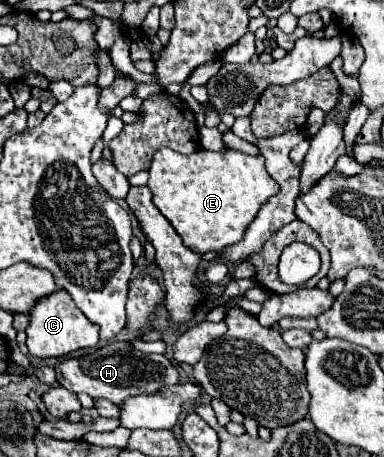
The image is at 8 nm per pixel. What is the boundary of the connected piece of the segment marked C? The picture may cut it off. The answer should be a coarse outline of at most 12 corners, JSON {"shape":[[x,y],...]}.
{"shape":[[62,289],[36,301],[26,327],[38,359],[94,347],[98,327]]}

